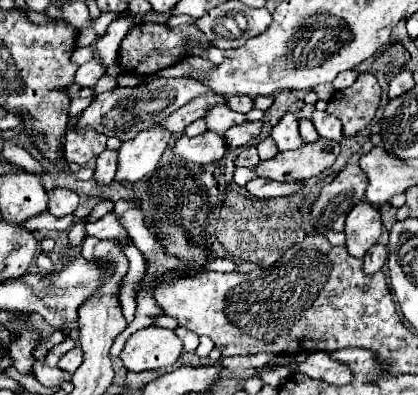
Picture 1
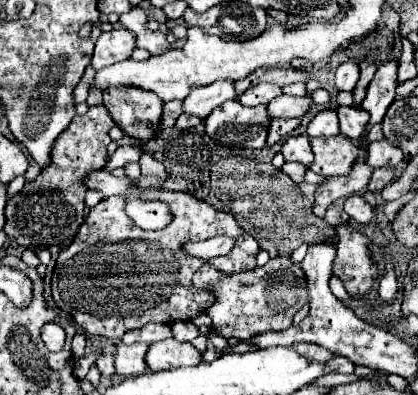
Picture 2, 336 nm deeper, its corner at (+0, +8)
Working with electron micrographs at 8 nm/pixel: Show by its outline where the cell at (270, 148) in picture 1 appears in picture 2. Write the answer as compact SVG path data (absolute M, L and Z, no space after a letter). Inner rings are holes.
M286 162L286 164L282 166L282 170L292 178L292 182L294 182L296 186L300 186L300 184L304 182L304 172L306 172L306 168L304 168L302 164L298 164L298 162Z

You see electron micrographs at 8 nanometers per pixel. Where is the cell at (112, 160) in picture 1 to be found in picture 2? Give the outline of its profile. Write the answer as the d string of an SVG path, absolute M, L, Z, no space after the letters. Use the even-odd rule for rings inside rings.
M166 102L162 114L162 128L172 128L180 114L182 114L182 102Z

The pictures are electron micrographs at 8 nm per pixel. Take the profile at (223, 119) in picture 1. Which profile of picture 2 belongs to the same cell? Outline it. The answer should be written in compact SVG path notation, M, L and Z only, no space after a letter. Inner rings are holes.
M278 96L268 104L268 112L272 118L302 118L312 106L312 98L294 98L294 96Z

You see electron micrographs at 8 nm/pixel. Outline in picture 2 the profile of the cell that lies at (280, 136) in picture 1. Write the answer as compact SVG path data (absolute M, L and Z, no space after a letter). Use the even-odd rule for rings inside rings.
M290 136L282 144L282 154L286 162L298 162L298 164L304 164L304 168L310 168L310 164L314 162L308 136Z

